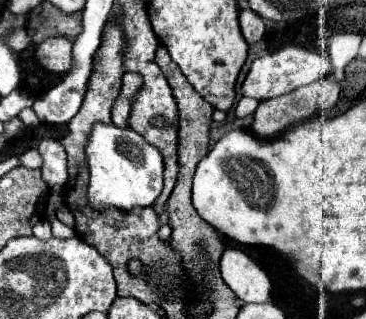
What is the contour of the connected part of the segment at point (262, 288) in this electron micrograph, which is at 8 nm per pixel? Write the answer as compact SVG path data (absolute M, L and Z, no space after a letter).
M225 249L221 255L221 277L243 303L263 303L271 299L271 279L239 249Z

